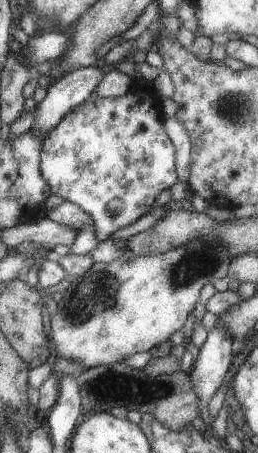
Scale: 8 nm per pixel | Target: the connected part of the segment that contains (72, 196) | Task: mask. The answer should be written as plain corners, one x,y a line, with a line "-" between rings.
140,79
133,81
121,96
103,98
94,91
81,105
67,112
43,139
39,162
41,177
50,187
50,193
78,205
89,215
98,242
148,214
155,197
177,181
175,146
163,127
161,100
153,87
141,83

